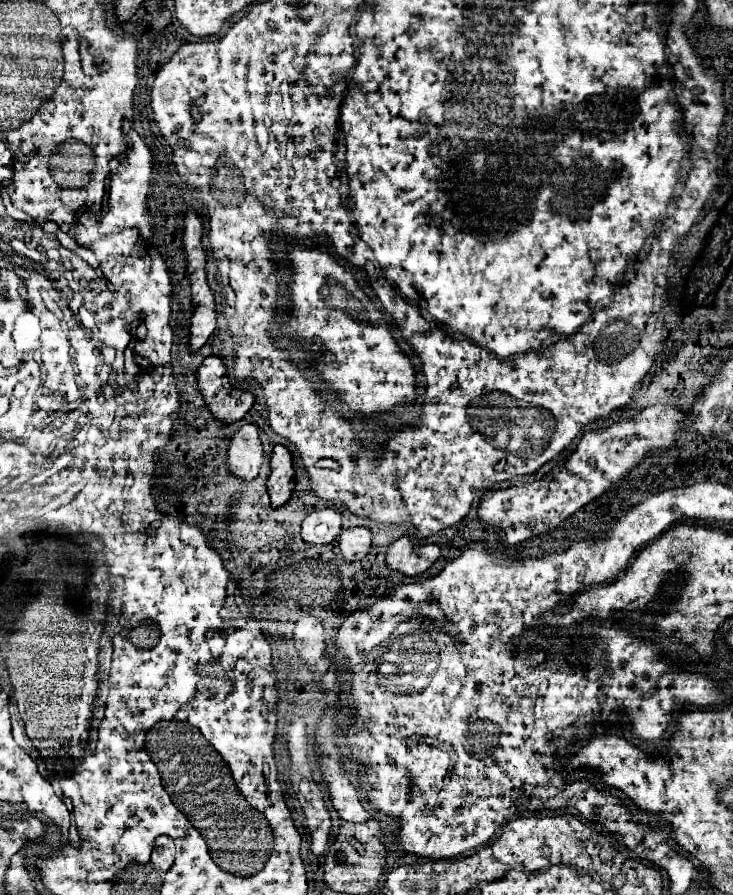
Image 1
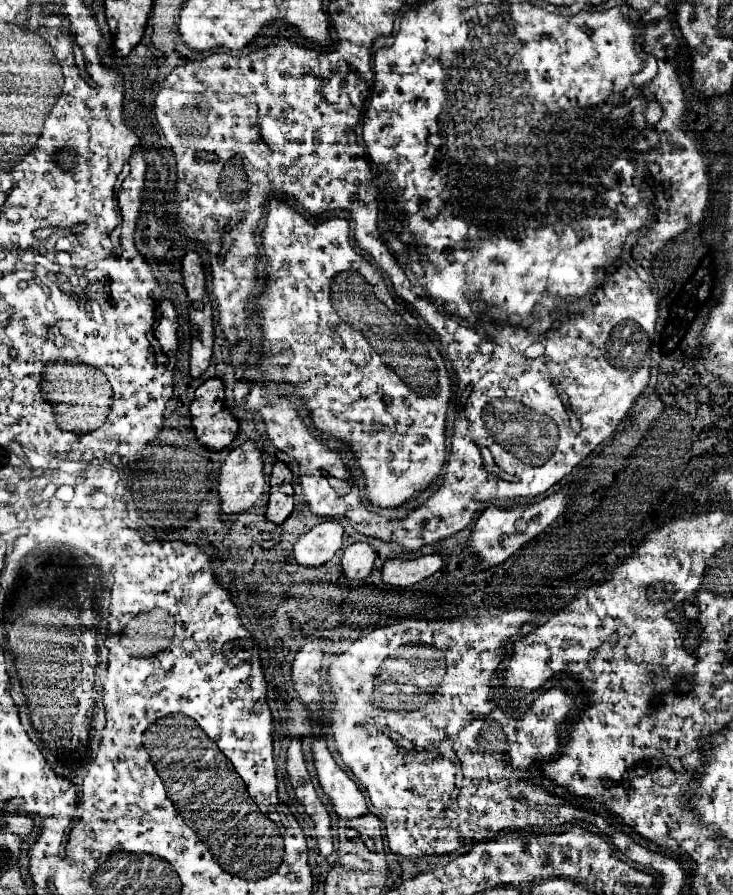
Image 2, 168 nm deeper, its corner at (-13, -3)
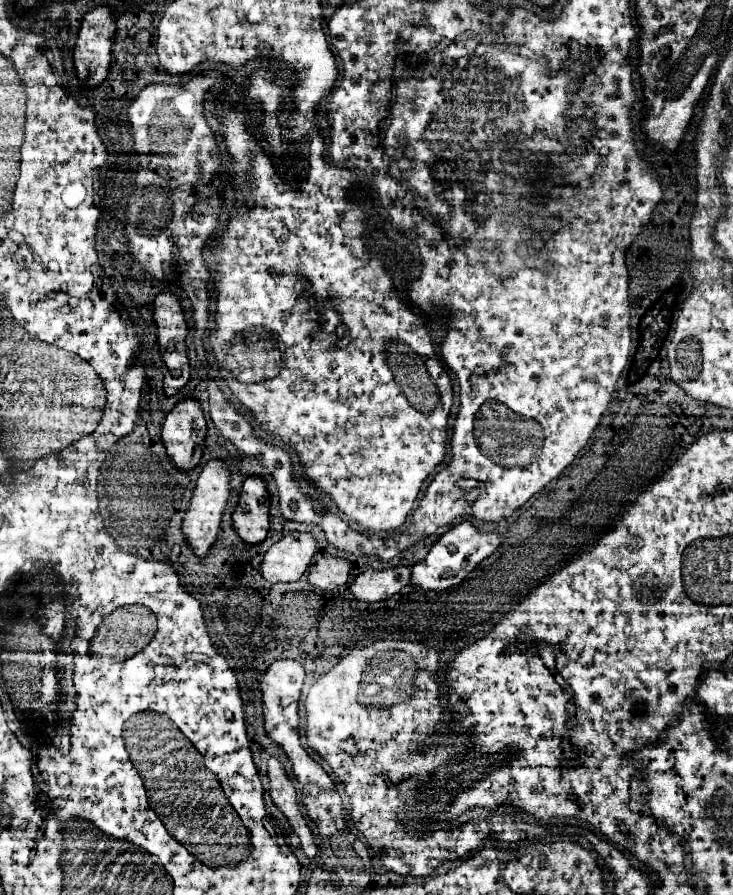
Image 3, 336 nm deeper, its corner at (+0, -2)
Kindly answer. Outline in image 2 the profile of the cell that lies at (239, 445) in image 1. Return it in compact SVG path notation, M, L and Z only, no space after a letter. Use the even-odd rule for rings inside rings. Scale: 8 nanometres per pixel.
M253 440L233 448L223 462L219 476L219 496L223 502L223 520L251 508L263 494L265 474L261 450Z

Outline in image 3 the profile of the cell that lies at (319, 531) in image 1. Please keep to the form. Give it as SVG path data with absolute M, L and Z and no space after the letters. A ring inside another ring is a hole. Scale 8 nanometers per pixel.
M290 533L276 541L260 563L260 573L270 583L298 581L316 553L316 539L312 533Z

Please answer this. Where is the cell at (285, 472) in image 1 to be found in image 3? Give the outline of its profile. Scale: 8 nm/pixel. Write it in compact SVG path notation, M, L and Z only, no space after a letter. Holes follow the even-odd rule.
M248 477L242 483L238 509L232 513L232 527L246 545L258 545L266 539L270 527L270 495L260 477Z

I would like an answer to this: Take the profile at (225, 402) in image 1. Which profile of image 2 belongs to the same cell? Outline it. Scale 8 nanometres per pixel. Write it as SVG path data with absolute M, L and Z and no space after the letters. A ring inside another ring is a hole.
M209 378L195 390L191 424L199 442L211 450L221 450L235 440L239 420L225 406L225 384L221 378Z

